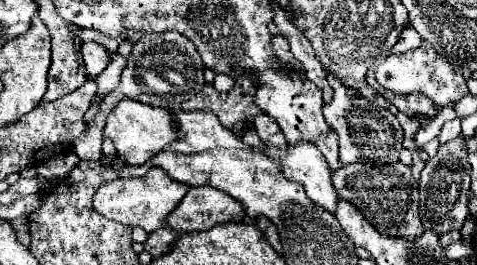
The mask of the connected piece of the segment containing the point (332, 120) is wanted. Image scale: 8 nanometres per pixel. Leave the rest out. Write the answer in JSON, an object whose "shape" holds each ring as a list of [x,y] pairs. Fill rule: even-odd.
{"shape":[[[334,75],[328,77],[330,87],[334,89],[334,99],[324,105],[326,123],[338,133],[340,139],[340,163],[396,163],[402,151],[402,127],[398,119],[384,107],[378,107],[374,101],[358,97],[358,93],[346,87]]]}

